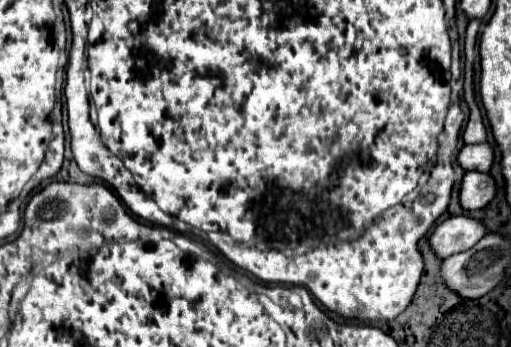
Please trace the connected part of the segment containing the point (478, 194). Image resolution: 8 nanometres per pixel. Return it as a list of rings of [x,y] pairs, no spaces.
[[[466,173],[460,185],[460,205],[464,211],[482,209],[492,201],[494,191],[494,181],[490,177],[484,181],[484,173]]]

